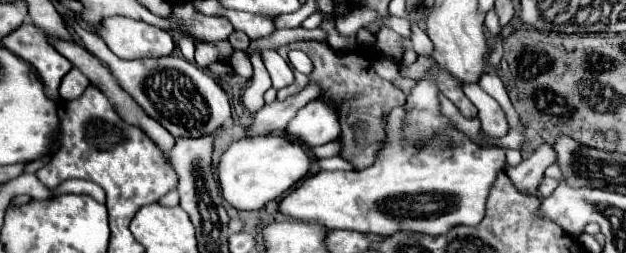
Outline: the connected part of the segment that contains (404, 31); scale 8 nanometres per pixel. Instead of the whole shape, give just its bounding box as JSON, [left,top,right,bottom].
[382,16,412,40]

